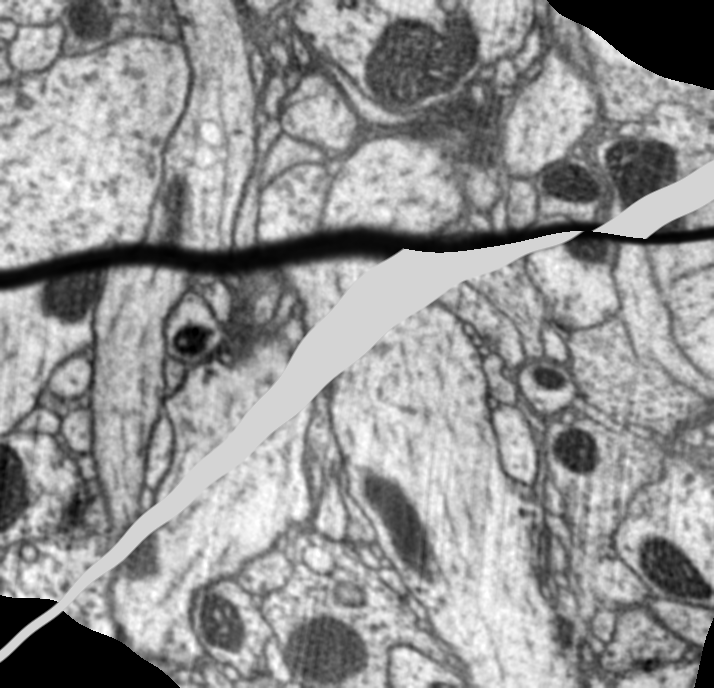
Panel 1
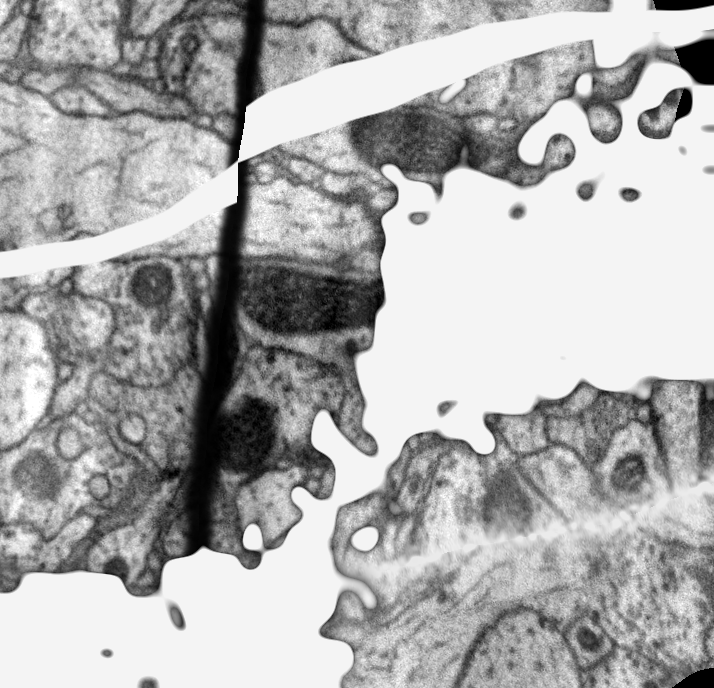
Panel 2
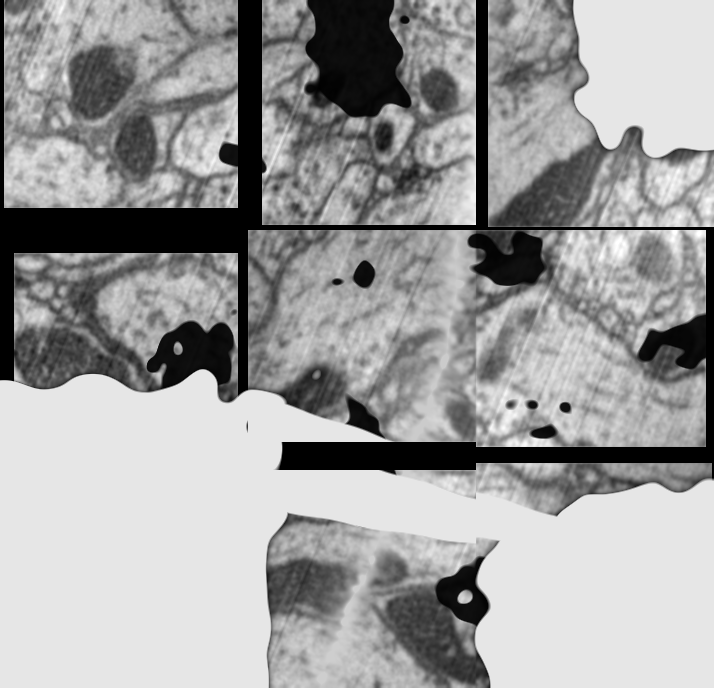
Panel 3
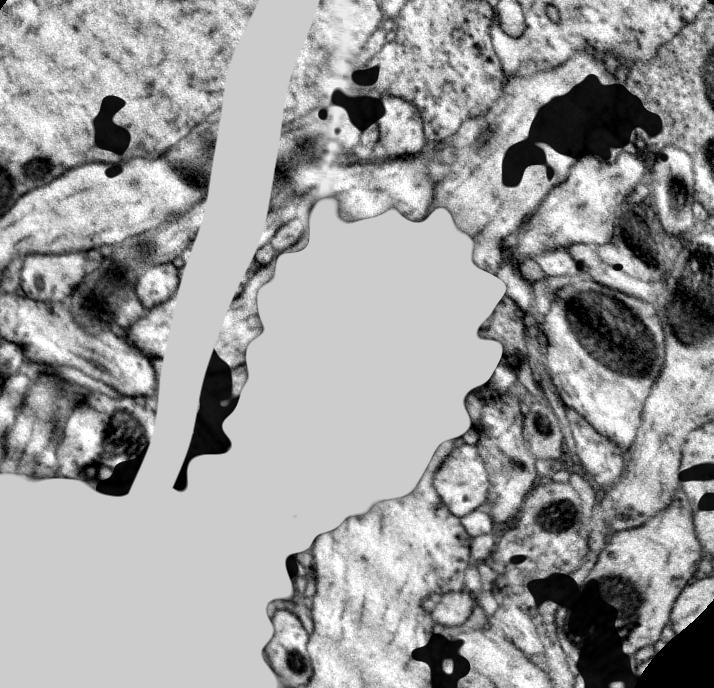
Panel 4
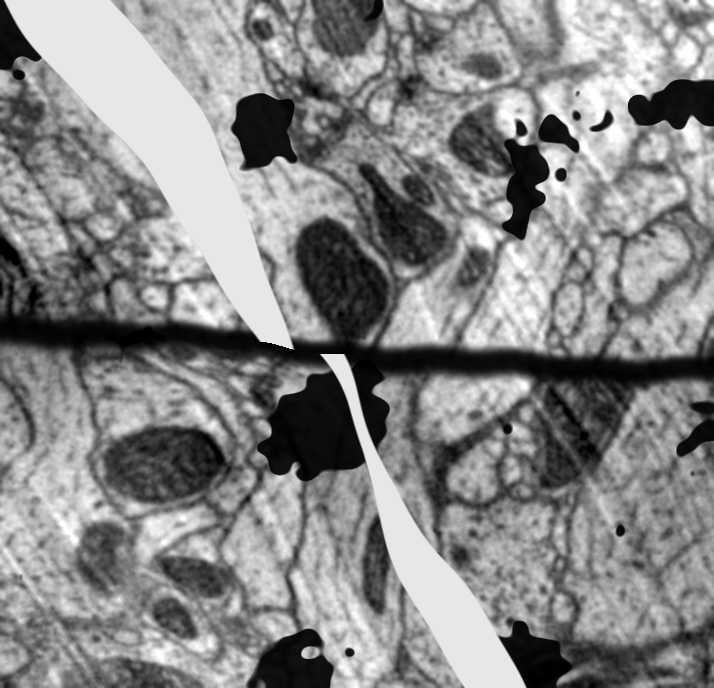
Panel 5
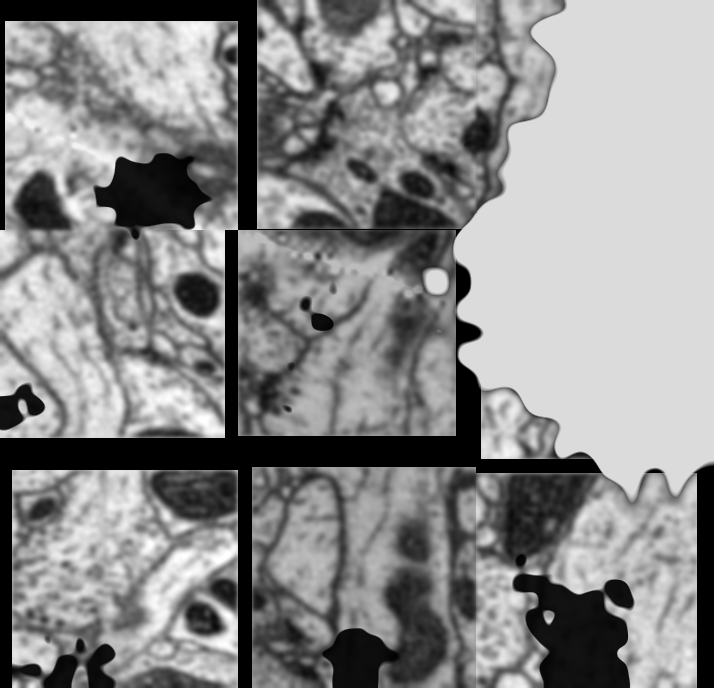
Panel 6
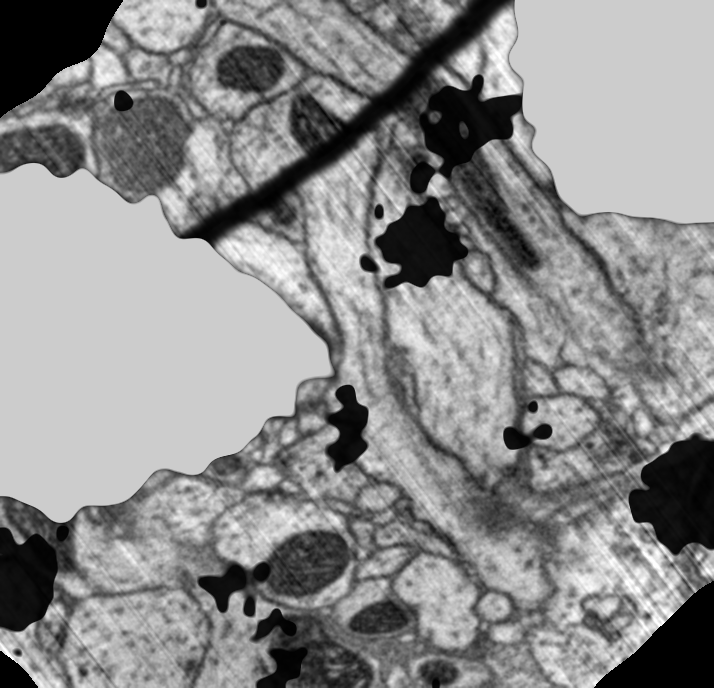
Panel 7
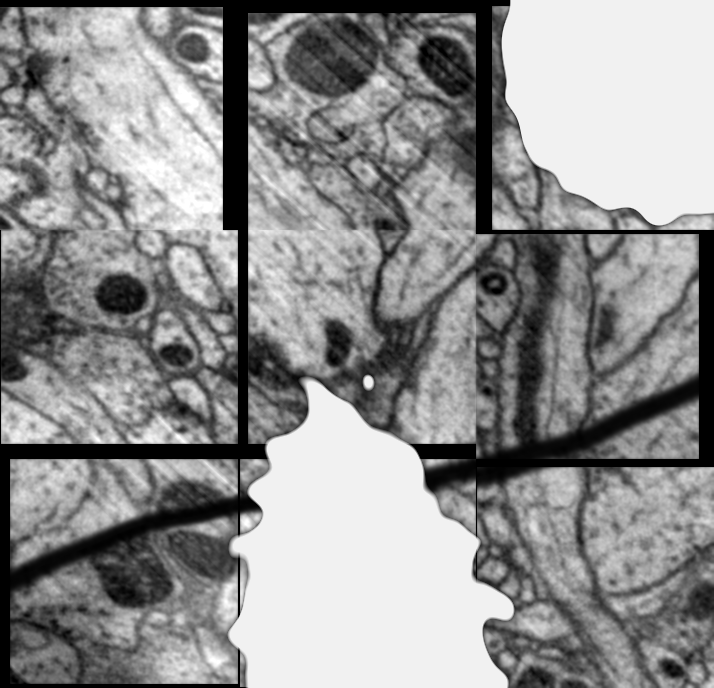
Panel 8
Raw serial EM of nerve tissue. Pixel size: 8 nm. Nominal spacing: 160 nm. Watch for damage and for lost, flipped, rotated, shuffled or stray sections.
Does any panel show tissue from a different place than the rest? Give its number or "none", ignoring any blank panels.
none

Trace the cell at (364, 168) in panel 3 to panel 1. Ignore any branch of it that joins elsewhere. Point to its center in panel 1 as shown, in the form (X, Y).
(500, 336)

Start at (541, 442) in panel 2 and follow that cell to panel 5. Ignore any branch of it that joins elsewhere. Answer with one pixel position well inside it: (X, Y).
(240, 484)

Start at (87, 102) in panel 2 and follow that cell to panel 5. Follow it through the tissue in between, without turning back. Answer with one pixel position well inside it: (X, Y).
(656, 147)

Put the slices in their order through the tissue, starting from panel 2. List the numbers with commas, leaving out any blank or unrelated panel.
2, 6, 5, 4, 7, 8, 1, 3

